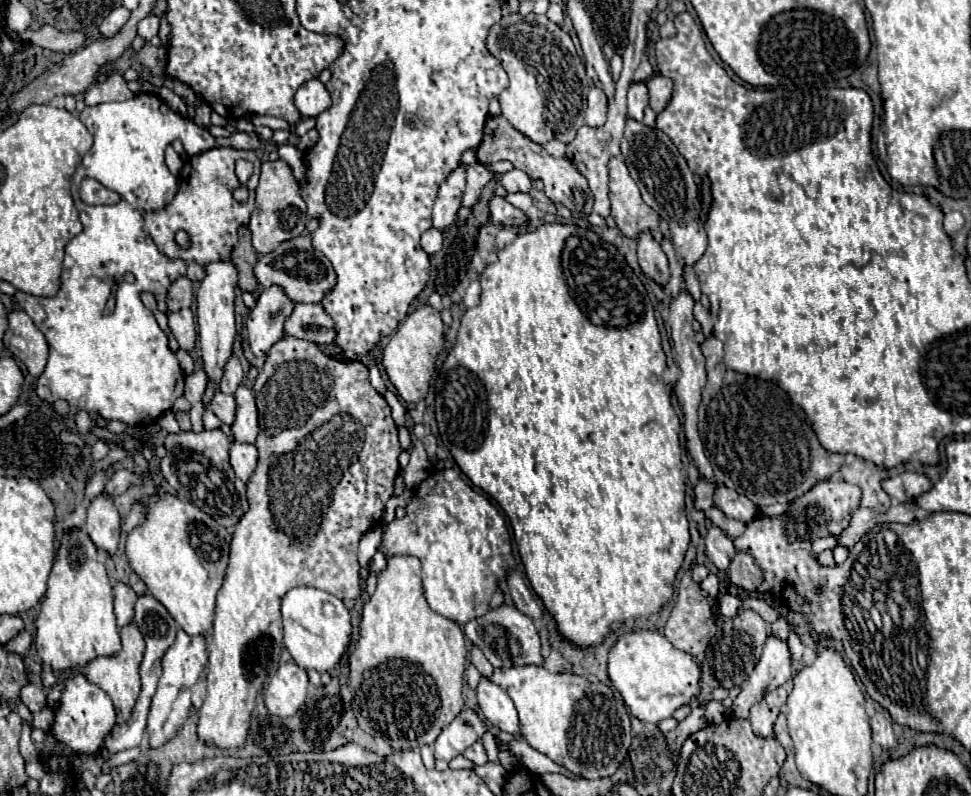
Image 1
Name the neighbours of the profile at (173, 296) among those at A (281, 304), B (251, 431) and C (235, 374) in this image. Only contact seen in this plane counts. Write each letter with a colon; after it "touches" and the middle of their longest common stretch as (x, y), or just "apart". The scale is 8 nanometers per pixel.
A: apart
B: apart
C: apart

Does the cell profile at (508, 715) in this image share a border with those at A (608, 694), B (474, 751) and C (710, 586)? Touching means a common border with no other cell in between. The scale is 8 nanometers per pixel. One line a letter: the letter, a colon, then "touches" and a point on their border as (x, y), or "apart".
A: touches (511, 701)
B: apart
C: apart

